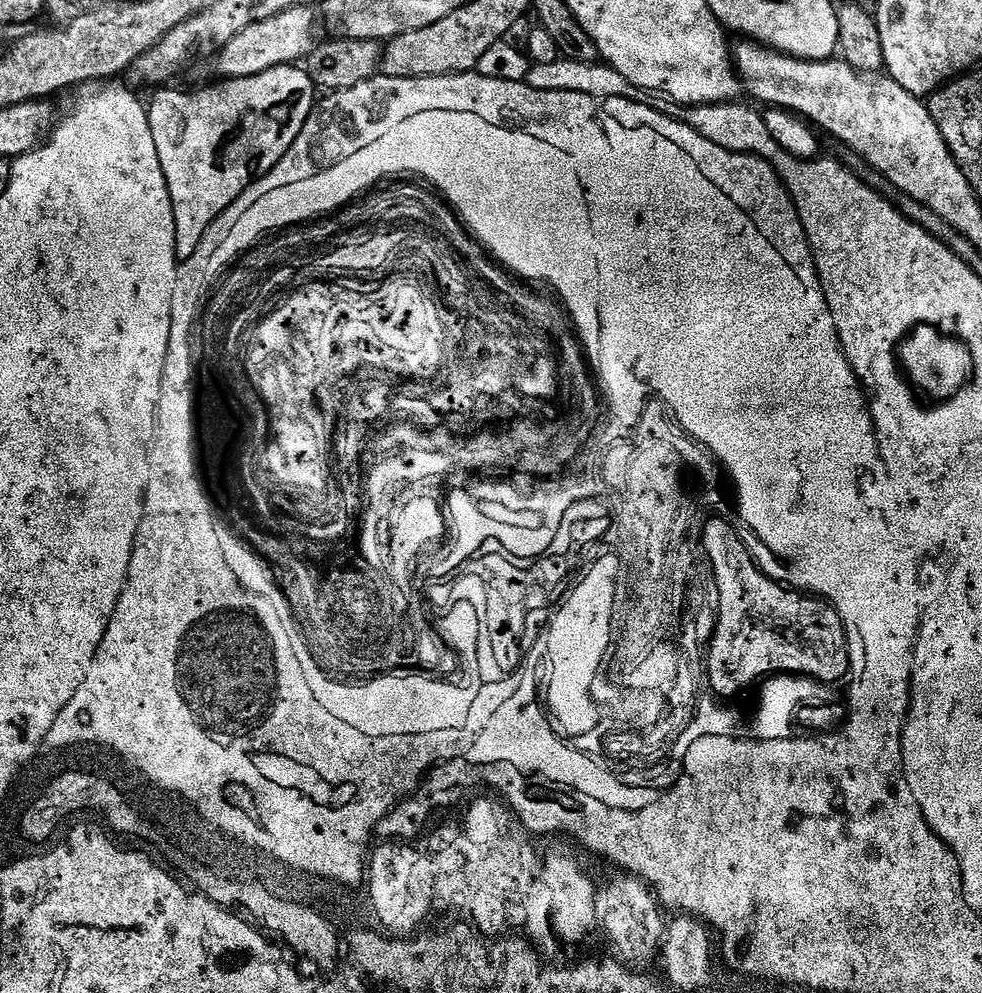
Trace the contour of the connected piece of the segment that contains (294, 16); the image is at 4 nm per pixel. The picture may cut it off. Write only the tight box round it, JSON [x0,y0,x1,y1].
[215,8,318,78]

